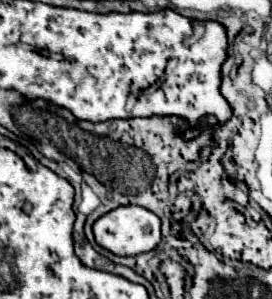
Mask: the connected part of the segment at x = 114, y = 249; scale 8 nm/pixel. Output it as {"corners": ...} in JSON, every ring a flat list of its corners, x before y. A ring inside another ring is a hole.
{"corners":[[120,206,94,222,96,242,118,256,136,256,142,252,150,252,160,242,160,218,146,208,140,206]]}

